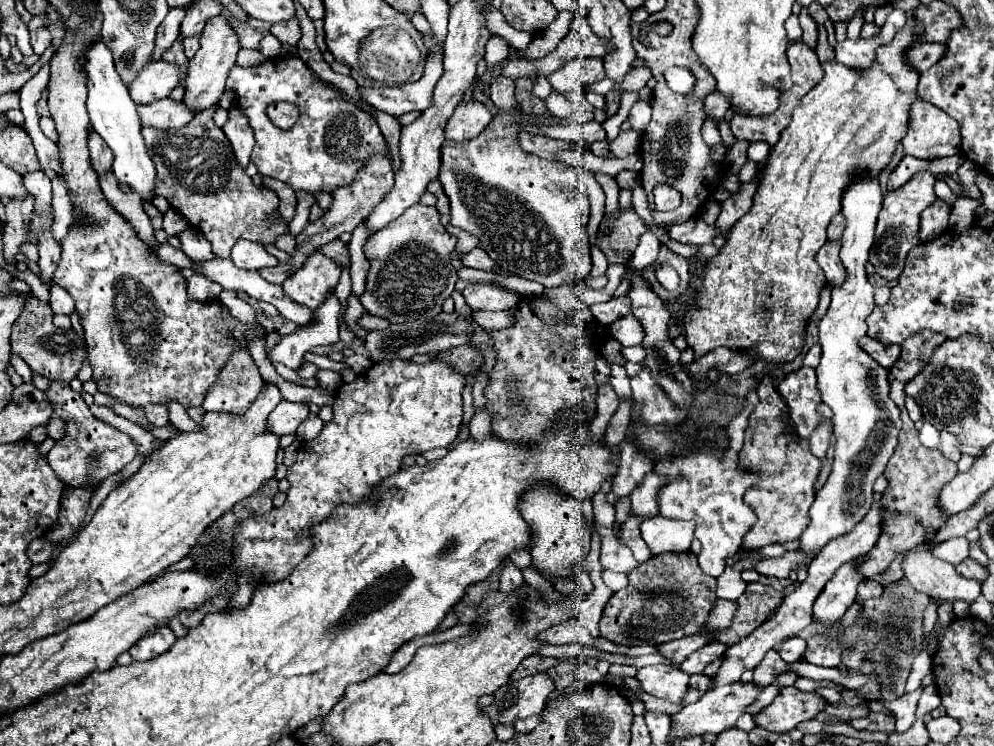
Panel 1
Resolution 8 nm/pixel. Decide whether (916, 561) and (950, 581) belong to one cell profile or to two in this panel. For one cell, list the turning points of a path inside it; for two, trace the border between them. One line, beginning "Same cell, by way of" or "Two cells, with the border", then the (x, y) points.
Same cell, by way of (938, 580)

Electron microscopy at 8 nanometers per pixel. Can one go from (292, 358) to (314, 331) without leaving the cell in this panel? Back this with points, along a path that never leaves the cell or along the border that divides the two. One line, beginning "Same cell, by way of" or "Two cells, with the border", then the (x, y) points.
Same cell, by way of (303, 345)

